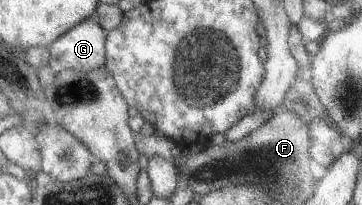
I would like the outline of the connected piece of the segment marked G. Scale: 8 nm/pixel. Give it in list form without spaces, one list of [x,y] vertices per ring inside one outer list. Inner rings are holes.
[[[94,16],[79,22],[49,45],[48,65],[55,75],[69,68],[90,72],[104,66],[107,34]]]

